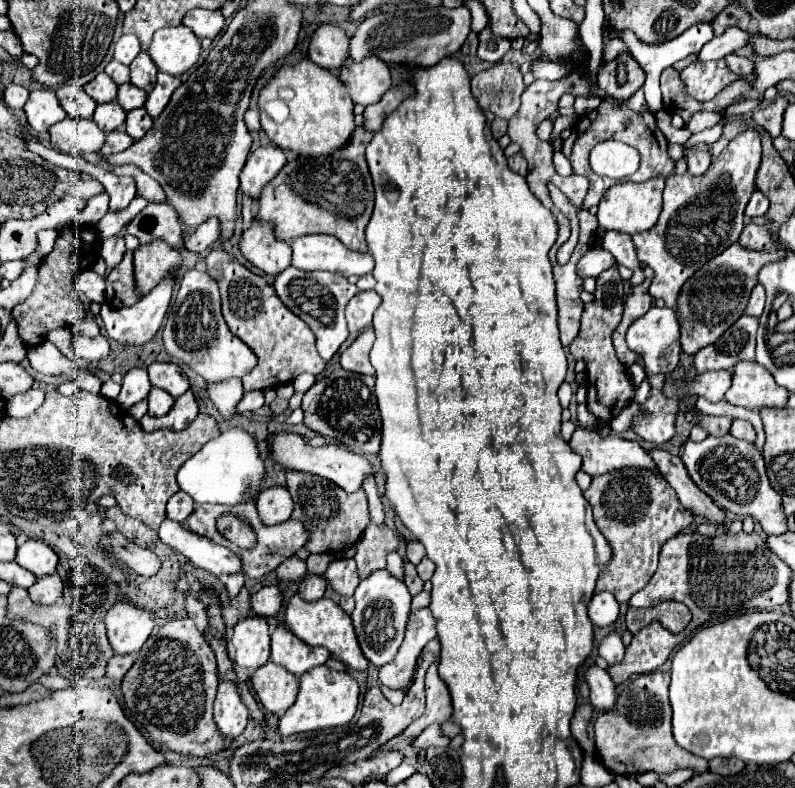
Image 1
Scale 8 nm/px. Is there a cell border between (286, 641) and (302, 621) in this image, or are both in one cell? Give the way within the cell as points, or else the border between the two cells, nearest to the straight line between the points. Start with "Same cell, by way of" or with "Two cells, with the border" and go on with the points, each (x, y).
Two cells, with the border (284, 624), (296, 636), (298, 636), (300, 640), (306, 642), (306, 644), (309, 644), (310, 646), (325, 648), (331, 654), (331, 657)

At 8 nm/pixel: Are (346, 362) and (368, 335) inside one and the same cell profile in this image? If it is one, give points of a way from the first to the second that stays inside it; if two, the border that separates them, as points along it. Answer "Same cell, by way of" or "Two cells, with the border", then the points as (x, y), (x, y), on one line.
Same cell, by way of (355, 351)

